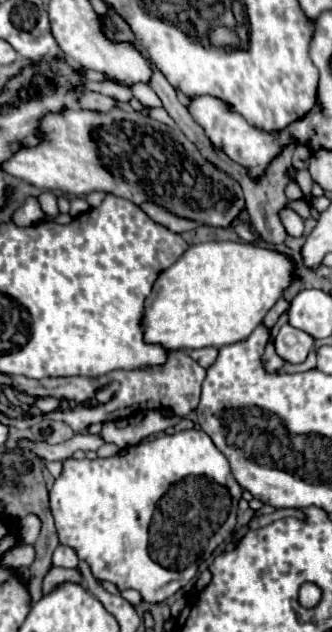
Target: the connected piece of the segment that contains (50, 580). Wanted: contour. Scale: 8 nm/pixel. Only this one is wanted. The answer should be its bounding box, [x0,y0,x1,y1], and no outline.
[41,566,81,592]

